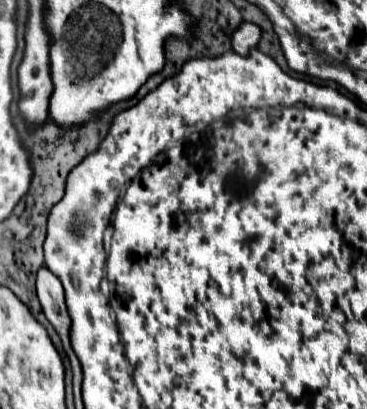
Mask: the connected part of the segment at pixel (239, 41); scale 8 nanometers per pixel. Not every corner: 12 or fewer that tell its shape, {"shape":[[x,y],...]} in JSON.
{"shape":[[242,22],[234,32],[232,50],[248,56],[260,40],[260,28]]}

